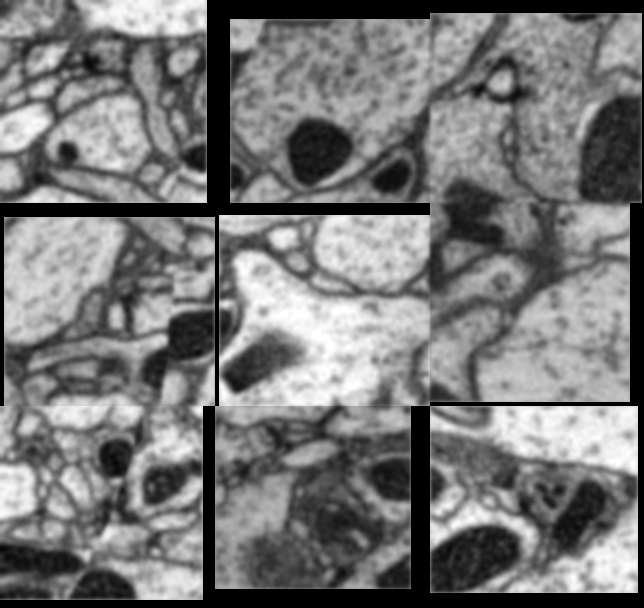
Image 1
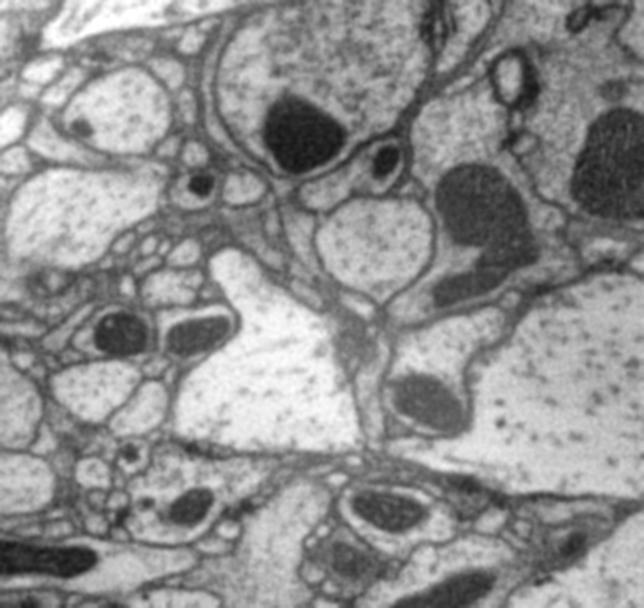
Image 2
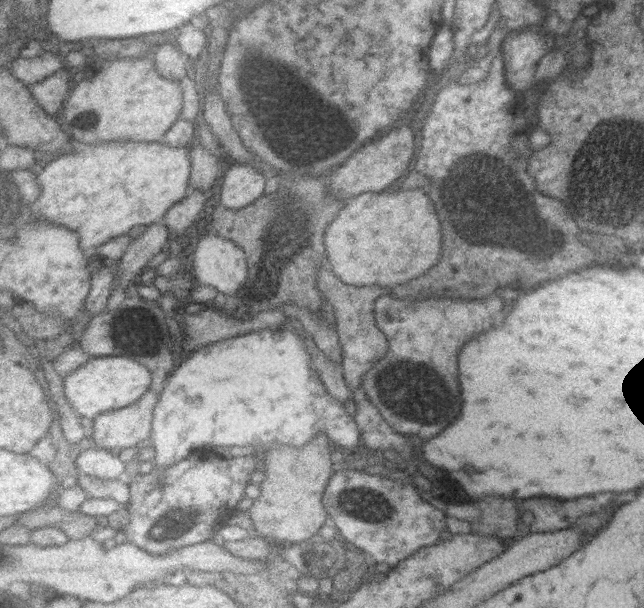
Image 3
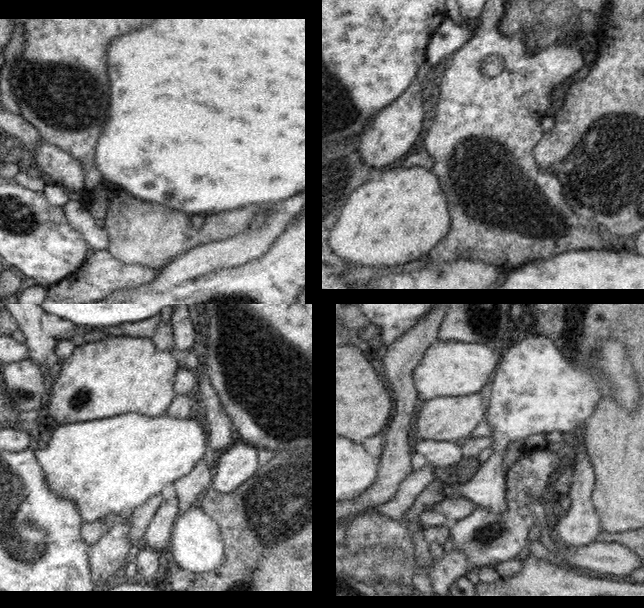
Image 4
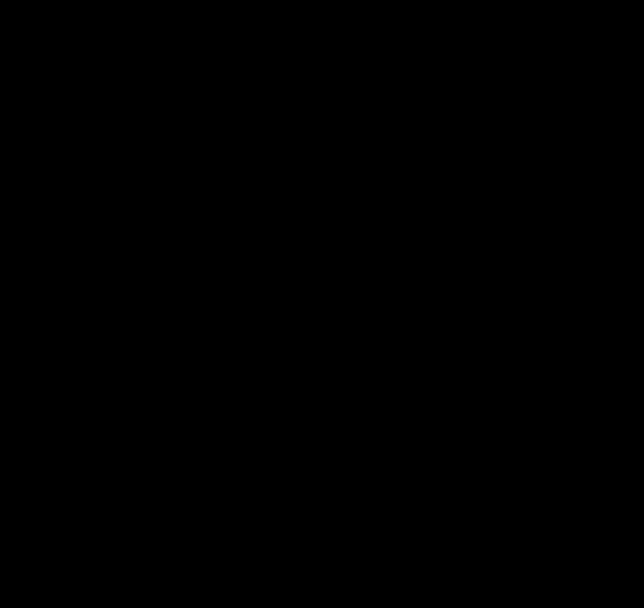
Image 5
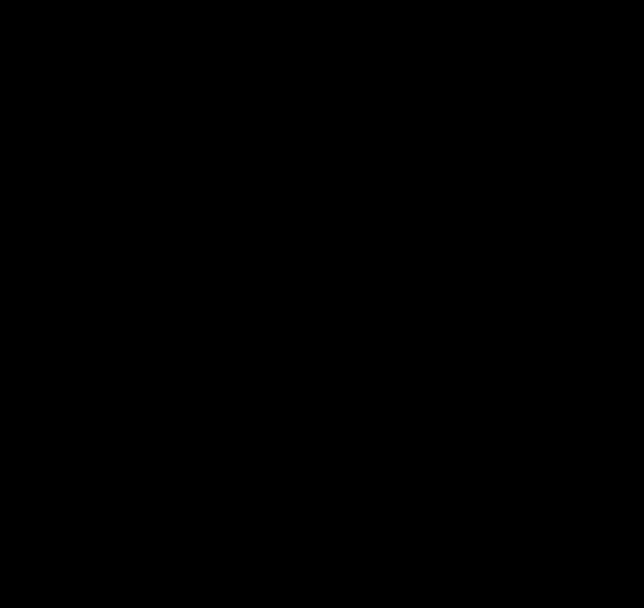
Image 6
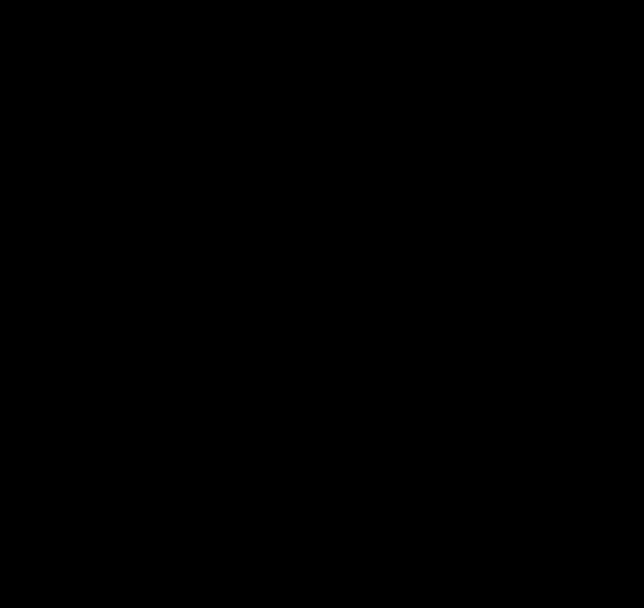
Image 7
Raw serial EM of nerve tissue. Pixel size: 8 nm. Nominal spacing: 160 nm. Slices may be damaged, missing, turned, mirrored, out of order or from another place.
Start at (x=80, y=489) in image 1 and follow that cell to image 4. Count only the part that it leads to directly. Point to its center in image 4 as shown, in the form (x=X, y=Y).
(x=437, y=454)

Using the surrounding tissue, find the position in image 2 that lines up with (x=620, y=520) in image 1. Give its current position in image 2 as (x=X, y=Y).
(x=622, y=551)

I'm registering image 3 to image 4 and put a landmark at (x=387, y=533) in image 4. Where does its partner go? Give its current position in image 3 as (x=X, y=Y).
(x=51, y=545)

